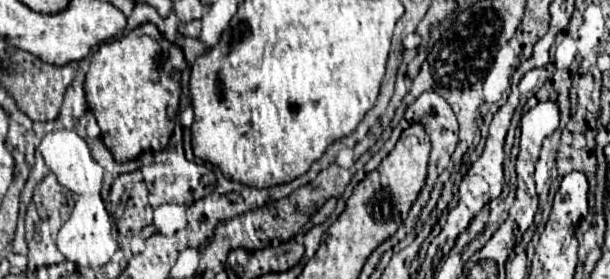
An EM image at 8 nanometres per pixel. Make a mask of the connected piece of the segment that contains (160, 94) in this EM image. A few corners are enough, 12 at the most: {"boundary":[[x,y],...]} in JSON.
{"boundary":[[154,25],[100,45],[88,107],[118,163],[166,149],[182,49]]}

